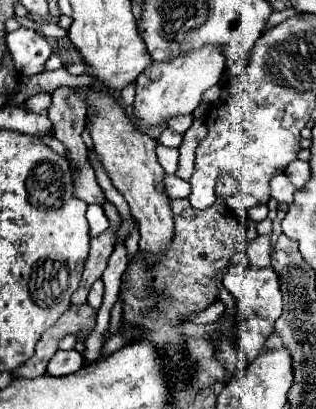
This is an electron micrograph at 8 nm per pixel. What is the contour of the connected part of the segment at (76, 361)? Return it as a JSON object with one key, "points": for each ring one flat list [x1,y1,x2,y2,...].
{"points":[[71,349,71,351,57,351,53,355,53,359,49,361,47,365,47,375,51,377,63,377,63,375,69,375,69,373,75,373,83,367,83,357]]}

